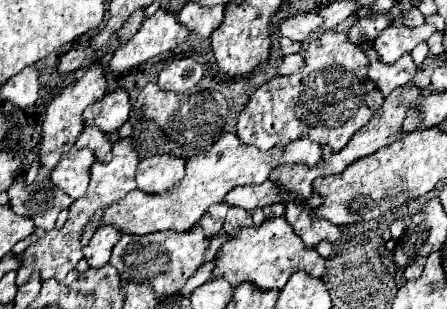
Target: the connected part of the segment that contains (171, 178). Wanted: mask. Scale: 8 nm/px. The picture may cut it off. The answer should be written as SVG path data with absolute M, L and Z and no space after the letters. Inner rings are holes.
M152 156L138 164L136 182L142 192L164 194L176 186L184 176L184 160L176 156Z

